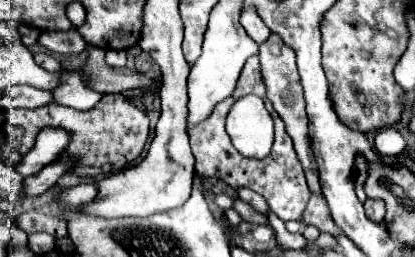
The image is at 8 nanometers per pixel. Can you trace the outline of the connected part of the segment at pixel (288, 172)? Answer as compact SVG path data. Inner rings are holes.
M251 56L241 70L239 80L237 80L237 88L233 92L233 96L229 96L229 100L223 100L219 102L213 112L207 116L207 120L203 120L201 124L195 124L191 130L189 130L189 140L191 140L191 150L193 150L193 156L195 156L195 172L199 176L205 176L205 178L221 178L225 180L229 186L233 188L241 188L241 186L247 186L251 190L255 190L257 194L261 194L269 208L281 218L281 220L297 220L297 222L303 222L301 216L303 216L303 210L305 210L305 204L309 200L309 188L307 188L307 182L305 182L305 174L303 174L303 168L301 168L301 162L293 150L293 142L289 140L289 134L285 132L285 126L283 126L283 120L277 116L277 112L273 110L271 102L266 96L266 87L263 86L263 80L261 80L261 70L258 56ZM247 94L255 94L263 100L269 114L273 116L275 120L275 142L273 142L273 150L271 154L265 158L265 160L255 160L255 158L245 158L241 156L227 132L225 132L225 118L227 118L227 112L229 108L233 106L233 102L239 98L239 96L247 96Z

